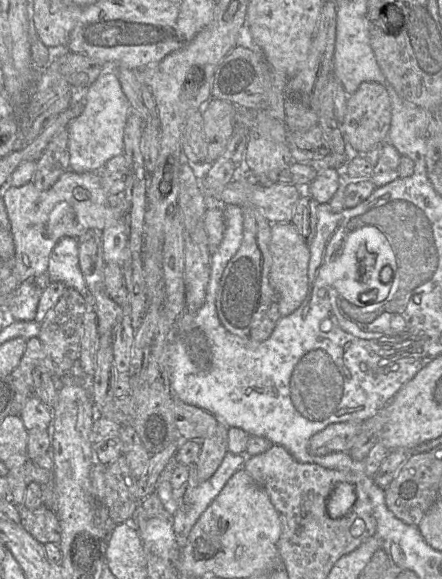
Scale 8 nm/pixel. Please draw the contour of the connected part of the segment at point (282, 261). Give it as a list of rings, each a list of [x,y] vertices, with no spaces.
[[[273,223],[270,238],[270,282],[282,317],[291,315],[304,303],[308,293],[310,250],[307,241],[292,223]]]

